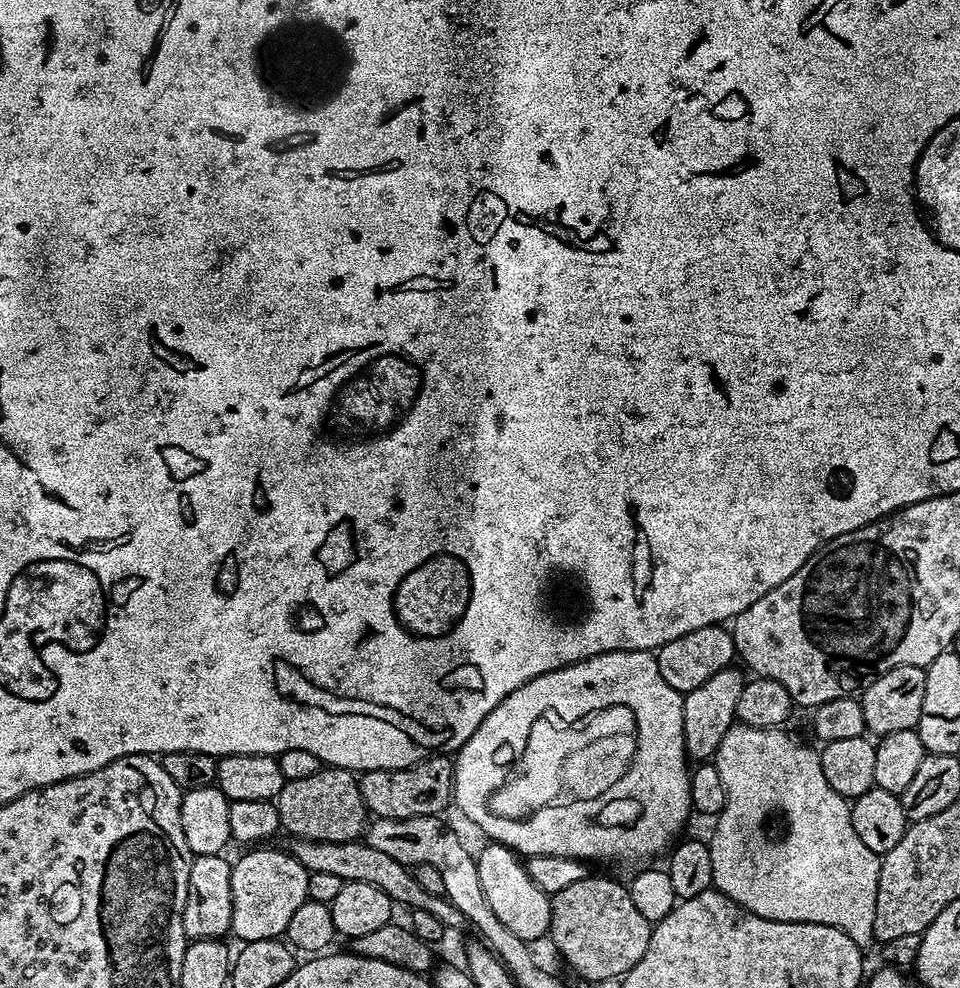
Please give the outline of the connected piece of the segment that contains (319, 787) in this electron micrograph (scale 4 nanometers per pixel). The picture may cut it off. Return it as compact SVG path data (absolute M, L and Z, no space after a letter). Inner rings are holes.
M322 766L308 778L285 780L274 801L281 829L297 840L350 842L365 835L370 820L368 807L362 802L360 781L347 768Z

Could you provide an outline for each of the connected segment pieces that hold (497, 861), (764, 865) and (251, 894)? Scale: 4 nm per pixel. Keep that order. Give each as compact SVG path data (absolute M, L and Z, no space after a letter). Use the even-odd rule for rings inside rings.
M485 843L485 848L478 852L478 882L482 882L482 894L486 894L486 902L490 902L490 910L502 918L502 926L508 927L518 938L535 942L549 935L552 927L551 899L530 878L524 868L524 860L505 844Z
M739 722L733 723L728 729L726 738L722 738L722 746L718 746L714 757L714 763L718 774L722 774L722 786L726 790L726 802L720 815L715 817L716 829L712 832L712 840L707 841L710 850L710 862L714 862L714 874L712 883L715 891L729 896L738 906L742 906L746 911L758 914L767 920L777 920L778 922L798 922L799 924L825 924L831 928L837 928L845 932L854 943L862 950L868 950L874 944L874 902L878 898L878 874L880 873L881 857L862 838L858 838L858 830L854 830L852 821L852 810L849 801L830 782L826 782L826 774L822 774L822 762L815 751L803 748L792 736L784 733L783 727L778 728L755 728L746 726ZM775 812L784 815L784 837L781 840L768 840L764 833L764 823L768 816Z
M256 846L232 864L232 931L240 942L283 937L294 910L308 899L308 873L291 851Z

